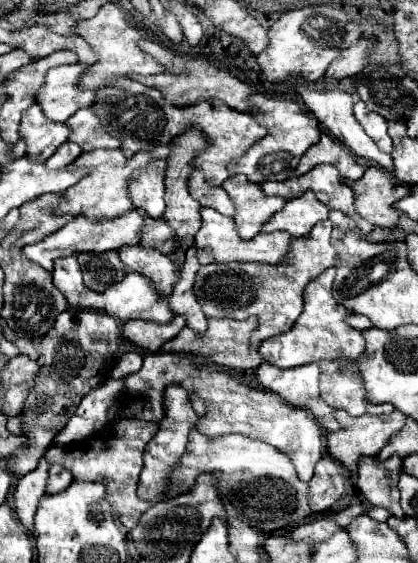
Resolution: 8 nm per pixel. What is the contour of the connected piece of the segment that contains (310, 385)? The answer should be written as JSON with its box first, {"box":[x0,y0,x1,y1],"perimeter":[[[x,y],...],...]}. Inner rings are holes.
{"box":[255,362,339,432],"perimeter":[[[263,362],[263,364],[257,368],[255,376],[257,376],[257,382],[259,382],[261,388],[279,394],[287,404],[291,404],[291,406],[295,406],[295,408],[305,408],[305,410],[309,410],[309,412],[315,416],[315,420],[317,420],[327,432],[339,430],[339,422],[333,418],[335,410],[333,410],[329,404],[325,404],[325,402],[321,400],[321,396],[319,396],[319,376],[321,376],[321,370],[319,370],[317,364],[307,364],[307,366],[297,366],[297,368],[285,368],[285,370],[283,370],[283,368],[277,368],[277,366],[273,366],[273,364]]]}

